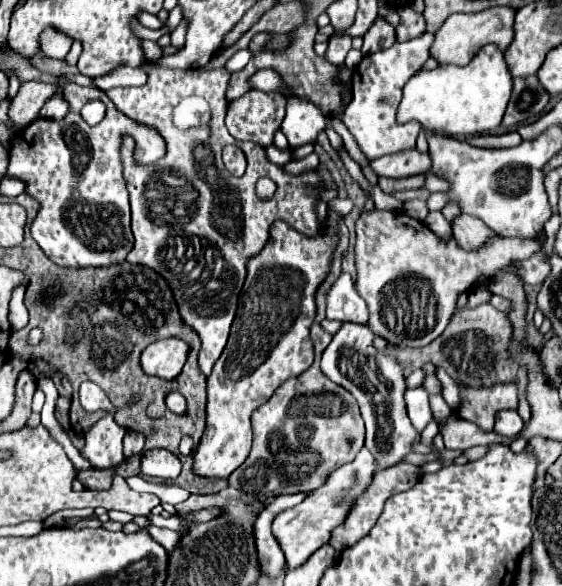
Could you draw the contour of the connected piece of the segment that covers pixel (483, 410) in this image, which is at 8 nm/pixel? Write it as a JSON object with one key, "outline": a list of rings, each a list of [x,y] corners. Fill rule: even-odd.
{"outline":[[[458,382],[458,388],[460,388],[460,406],[456,408],[456,416],[476,424],[484,432],[492,430],[494,414],[498,410],[518,408],[516,382],[500,382],[478,390],[470,390],[470,386],[462,386]]]}

